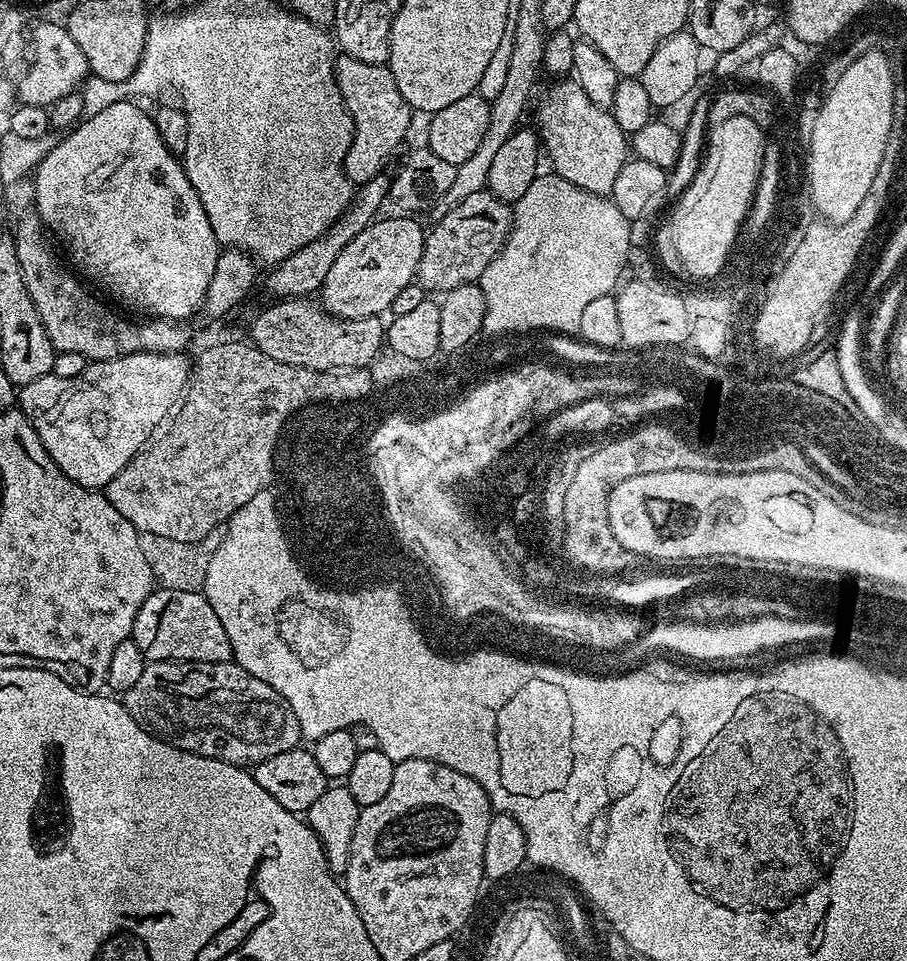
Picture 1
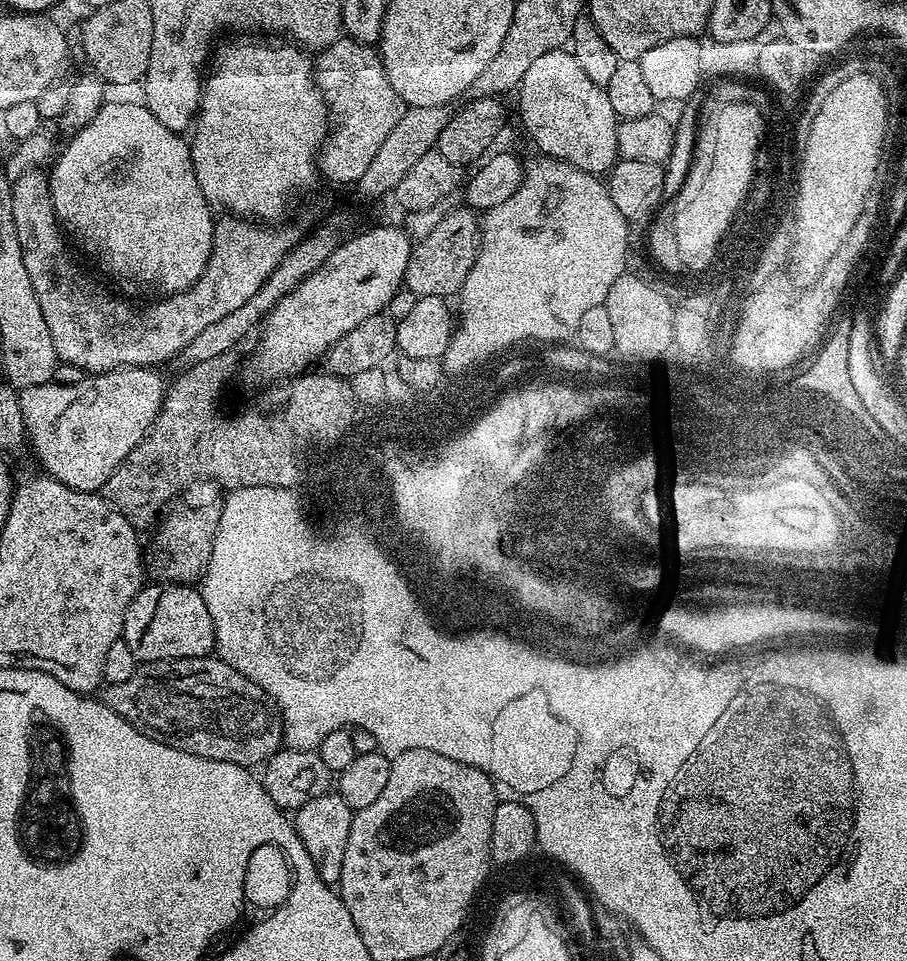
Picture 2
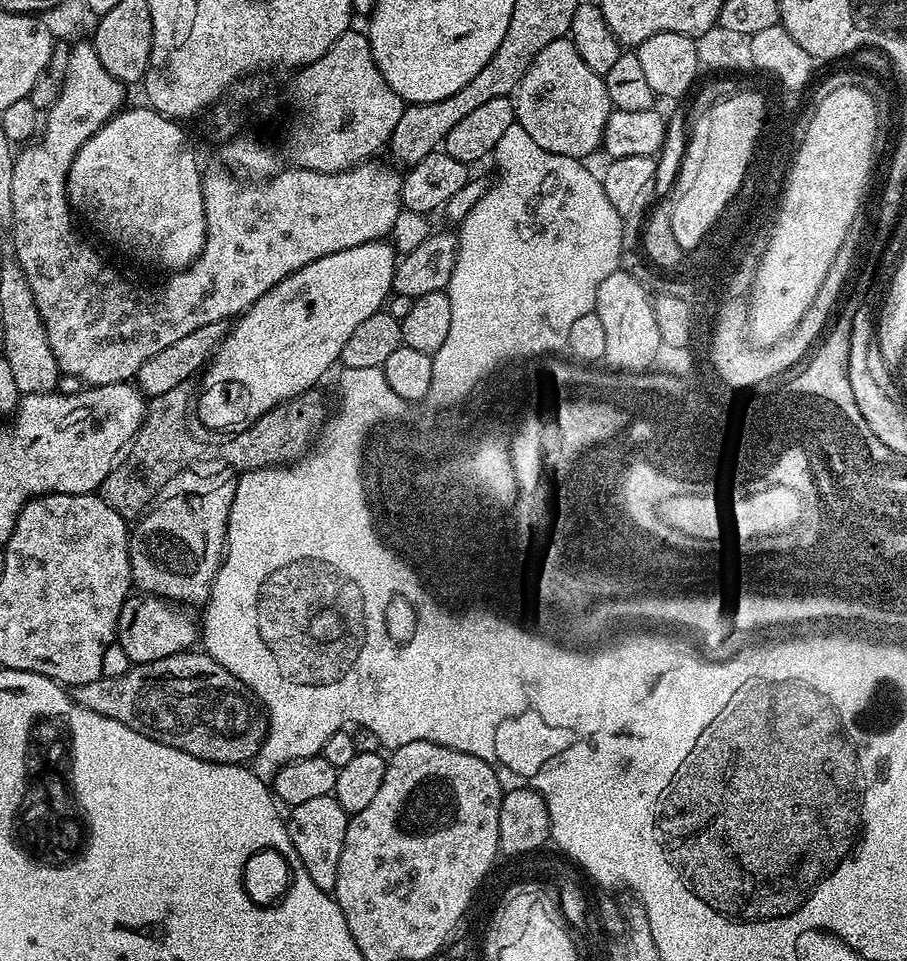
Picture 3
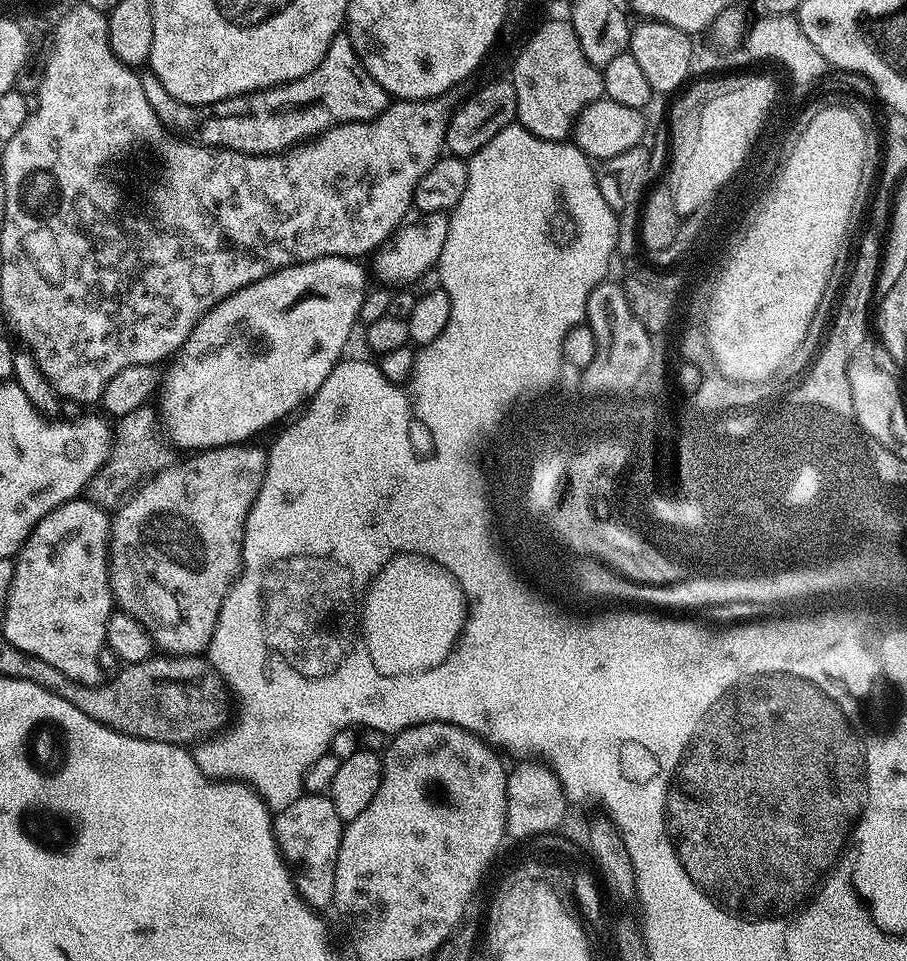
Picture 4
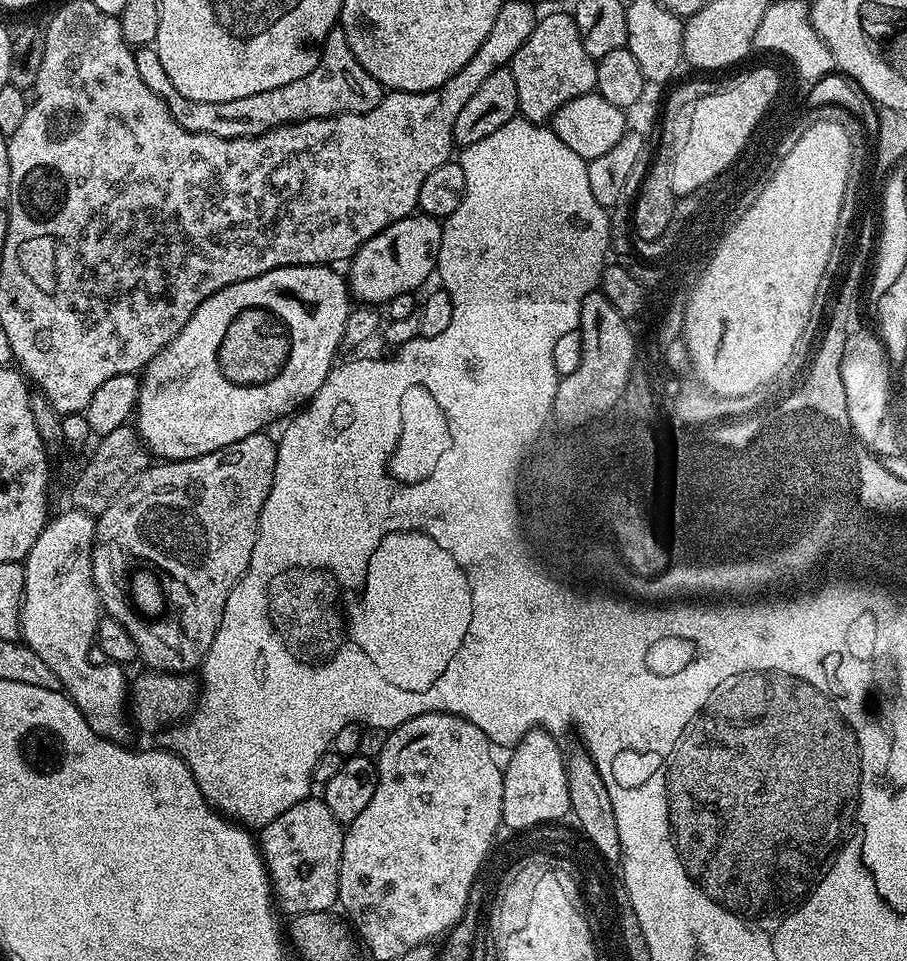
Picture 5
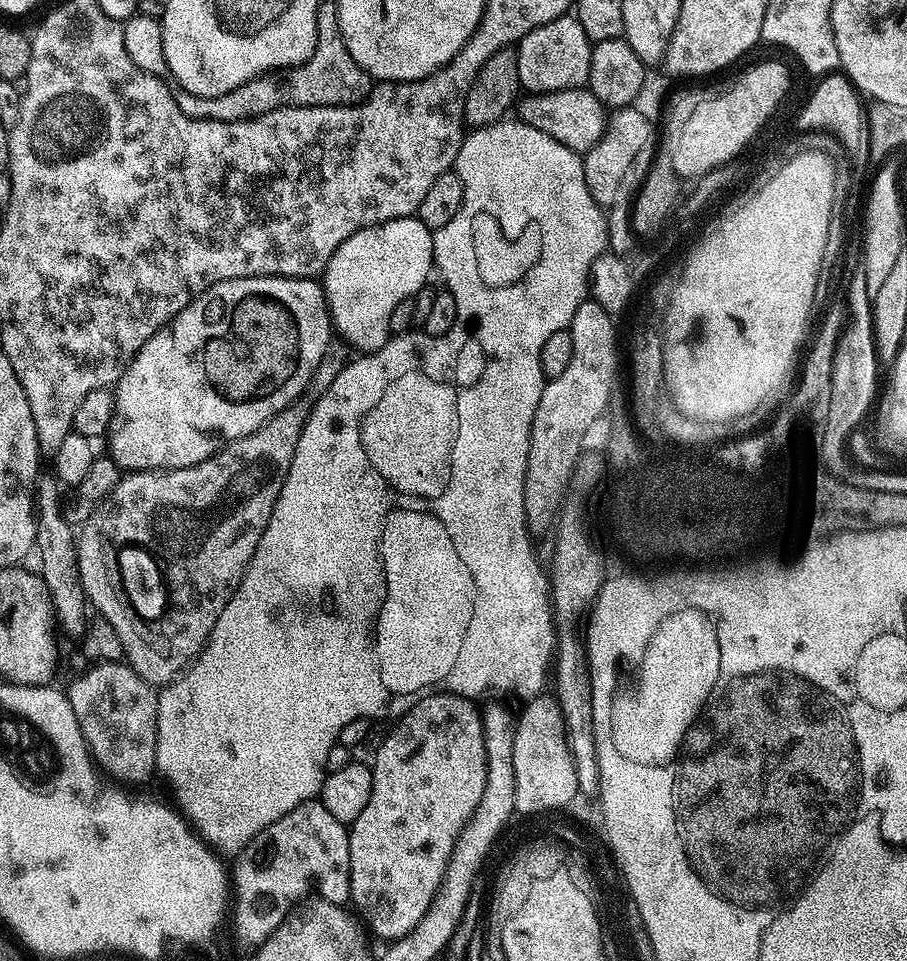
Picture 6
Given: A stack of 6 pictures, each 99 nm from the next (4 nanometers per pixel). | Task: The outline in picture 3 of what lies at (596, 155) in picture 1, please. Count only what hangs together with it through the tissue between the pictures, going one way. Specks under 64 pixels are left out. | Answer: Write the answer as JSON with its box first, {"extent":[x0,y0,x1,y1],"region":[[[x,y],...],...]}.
{"extent":[514,38,614,160],"region":[[[568,38],[550,42],[550,46],[546,46],[546,50],[538,54],[538,58],[534,58],[520,87],[514,93],[514,103],[515,123],[520,124],[522,130],[526,130],[526,134],[530,134],[530,138],[534,138],[538,146],[542,146],[542,150],[550,150],[550,154],[566,154],[575,160],[584,160],[591,152],[601,151],[608,115],[614,111],[606,94],[603,76],[599,76],[594,70],[590,70],[590,66],[586,66],[586,62],[582,62],[578,50]]]}

